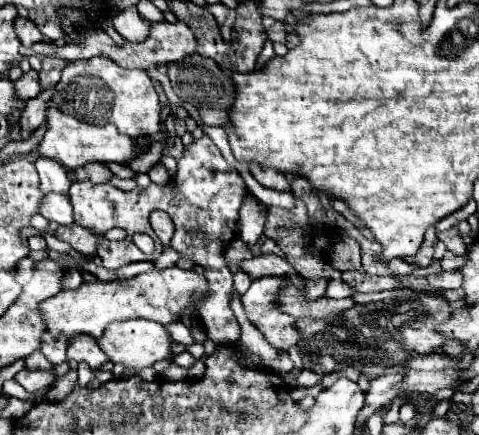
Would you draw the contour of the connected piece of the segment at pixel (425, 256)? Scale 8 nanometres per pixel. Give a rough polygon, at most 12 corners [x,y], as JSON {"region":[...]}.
{"region":[[429,228],[429,244],[423,244],[411,258],[417,266],[429,266],[433,260],[437,236]]}

